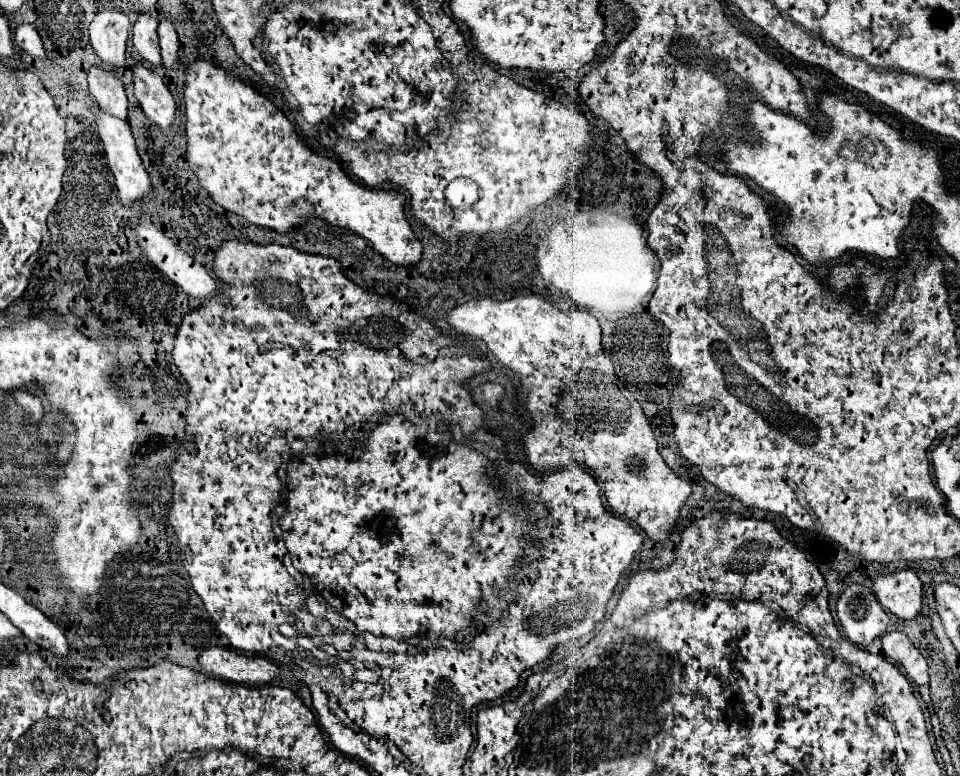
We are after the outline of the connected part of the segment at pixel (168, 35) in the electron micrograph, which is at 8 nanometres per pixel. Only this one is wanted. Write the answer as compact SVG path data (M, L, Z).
M160 16L158 18L158 36L160 36L160 54L162 54L162 62L166 68L170 68L174 64L176 52L178 52L178 36L174 30L174 24Z

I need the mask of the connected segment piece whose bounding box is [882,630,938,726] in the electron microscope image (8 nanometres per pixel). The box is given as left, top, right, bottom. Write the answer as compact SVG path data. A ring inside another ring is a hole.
M900 630L886 632L882 636L882 648L884 648L884 654L888 658L892 658L894 662L898 662L904 668L904 672L908 674L908 678L918 686L918 690L922 694L922 700L928 704L928 710L932 712L930 714L930 720L934 720L932 726L936 726L938 716L934 714L934 708L932 708L930 696L928 696L928 666L926 666L924 656L912 646L908 636L904 632L900 632Z

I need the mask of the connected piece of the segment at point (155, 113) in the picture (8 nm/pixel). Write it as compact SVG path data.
M136 64L132 68L132 84L134 84L134 96L136 100L140 102L144 114L160 126L162 132L168 132L174 124L174 110L176 110L176 104L174 104L174 98L172 94L168 92L164 80L144 68L142 64Z

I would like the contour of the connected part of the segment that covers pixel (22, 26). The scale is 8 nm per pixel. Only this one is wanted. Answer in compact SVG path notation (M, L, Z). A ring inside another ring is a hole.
M18 22L16 30L14 30L14 40L16 44L32 54L34 58L44 58L44 46L42 46L42 40L40 40L40 34L36 32L36 26L30 24L30 22Z

